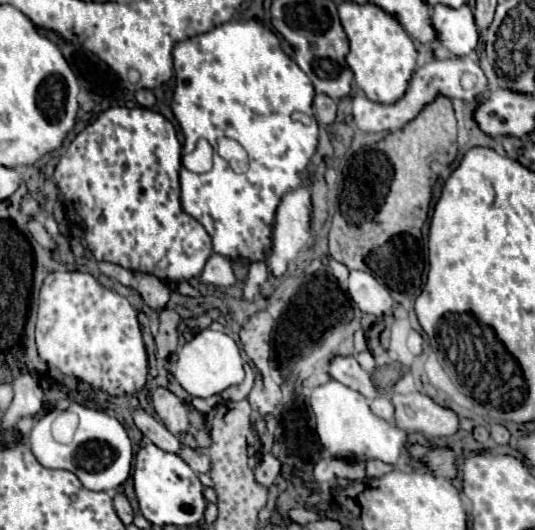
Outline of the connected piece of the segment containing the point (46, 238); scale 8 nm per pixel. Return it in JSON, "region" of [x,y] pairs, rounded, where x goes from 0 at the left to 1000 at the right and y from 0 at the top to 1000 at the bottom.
{"region":[[[58,417],[58,440],[65,443],[65,451],[84,466],[84,470],[92,470],[92,474],[103,474],[103,458],[99,458],[99,451],[95,451],[95,443],[88,440],[88,432],[80,428],[80,421],[77,417]]]}

